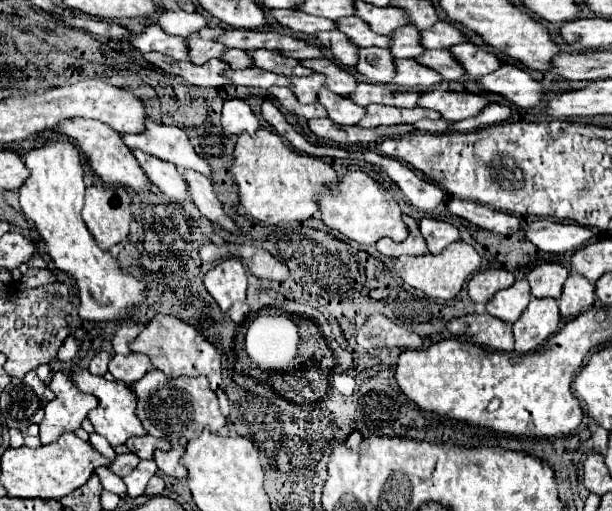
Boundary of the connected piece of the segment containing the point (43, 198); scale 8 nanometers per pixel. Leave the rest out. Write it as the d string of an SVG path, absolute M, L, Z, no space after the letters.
M54 142L36 150L30 150L28 154L24 154L24 162L26 168L30 170L30 178L22 184L20 188L20 208L24 212L24 216L34 222L42 242L44 242L44 252L52 258L54 266L62 272L68 272L76 284L78 284L78 296L80 296L80 308L78 314L82 320L90 320L90 322L112 322L118 324L120 330L114 334L114 352L118 354L130 354L128 344L140 334L140 326L138 326L138 306L144 304L146 294L148 294L148 286L144 280L124 272L118 264L118 258L114 258L110 252L102 250L94 236L88 232L80 212L82 212L82 204L84 204L84 182L82 182L82 164L80 164L80 154L74 148L74 144L70 142Z

